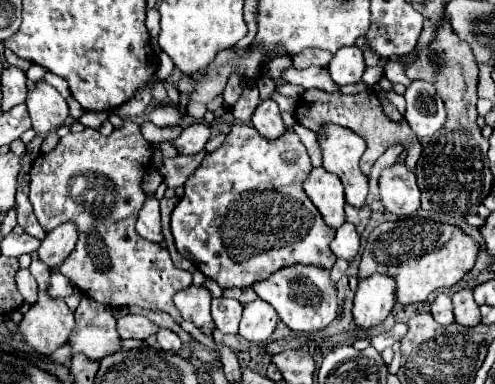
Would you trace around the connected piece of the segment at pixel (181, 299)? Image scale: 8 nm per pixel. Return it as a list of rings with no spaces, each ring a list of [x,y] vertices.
[[[188,286],[186,290],[180,290],[176,294],[174,304],[184,320],[190,320],[194,326],[202,328],[204,324],[212,322],[210,300],[212,296],[204,286]]]

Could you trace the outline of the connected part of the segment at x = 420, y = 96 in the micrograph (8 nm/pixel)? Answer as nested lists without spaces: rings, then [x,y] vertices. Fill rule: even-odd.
[[[414,80],[406,88],[406,112],[404,120],[414,130],[418,138],[432,136],[440,126],[444,126],[444,102],[436,98],[434,84],[426,80]]]

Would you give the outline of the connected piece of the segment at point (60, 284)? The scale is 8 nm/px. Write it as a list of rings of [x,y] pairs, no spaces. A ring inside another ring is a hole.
[[[54,270],[46,292],[50,298],[64,298],[64,296],[70,296],[74,292],[74,286],[72,286],[72,282],[68,282],[68,278],[64,278],[58,270]]]

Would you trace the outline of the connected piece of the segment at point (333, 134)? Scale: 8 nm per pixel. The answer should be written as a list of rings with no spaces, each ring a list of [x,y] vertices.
[[[324,126],[318,142],[324,154],[324,170],[342,180],[346,202],[354,208],[362,208],[368,196],[368,178],[358,166],[358,160],[364,154],[364,140],[348,128]]]

